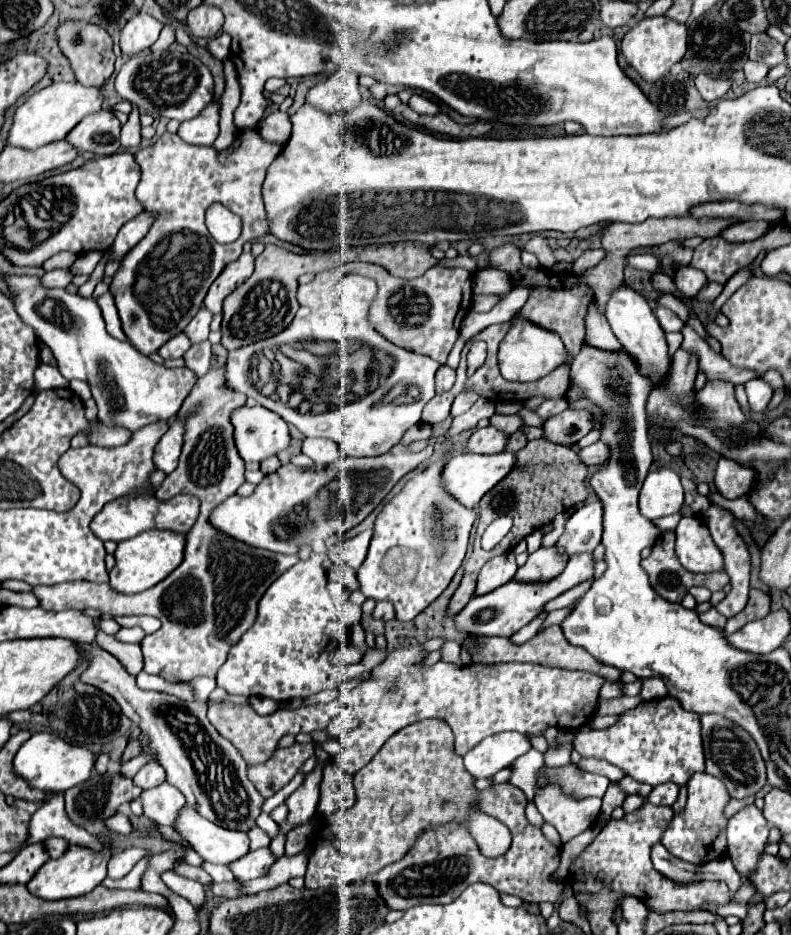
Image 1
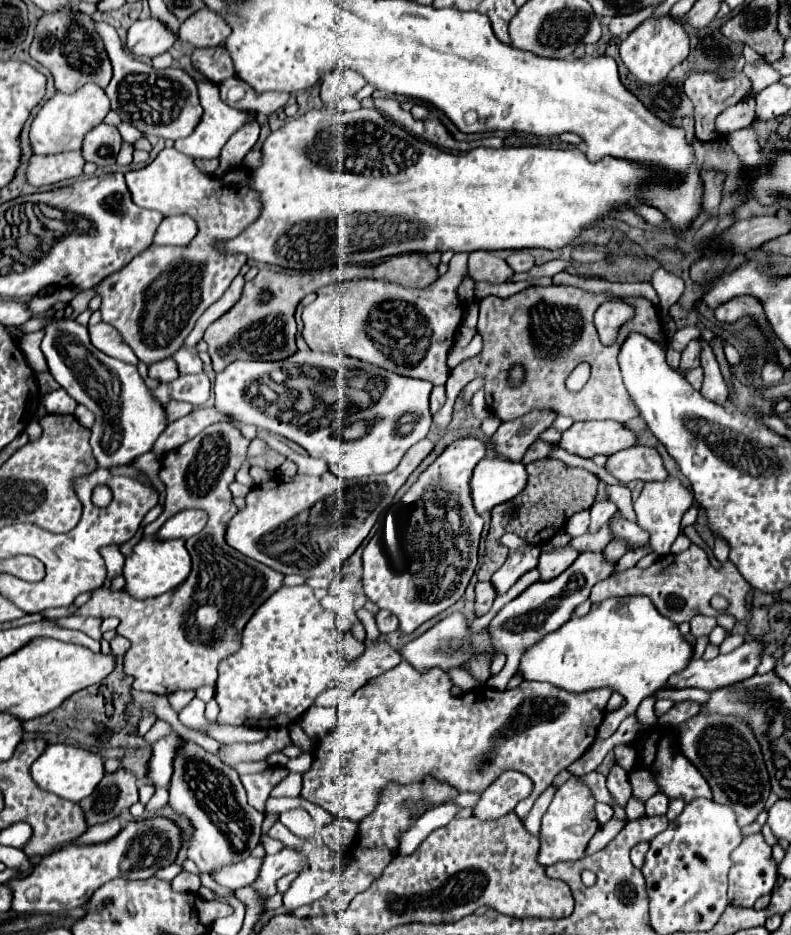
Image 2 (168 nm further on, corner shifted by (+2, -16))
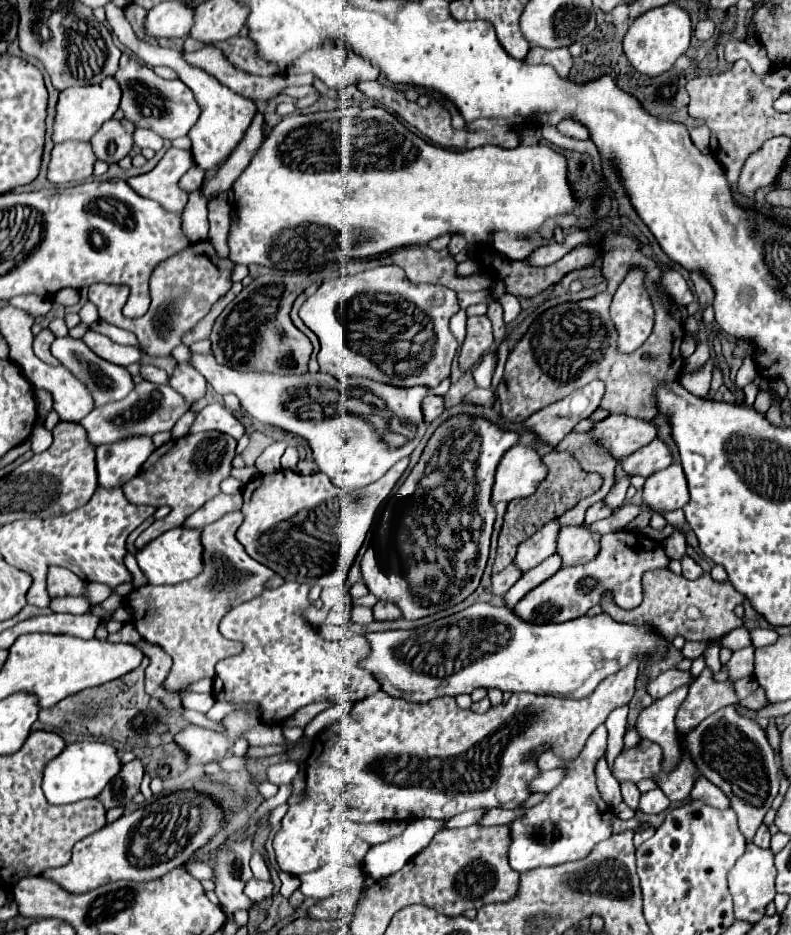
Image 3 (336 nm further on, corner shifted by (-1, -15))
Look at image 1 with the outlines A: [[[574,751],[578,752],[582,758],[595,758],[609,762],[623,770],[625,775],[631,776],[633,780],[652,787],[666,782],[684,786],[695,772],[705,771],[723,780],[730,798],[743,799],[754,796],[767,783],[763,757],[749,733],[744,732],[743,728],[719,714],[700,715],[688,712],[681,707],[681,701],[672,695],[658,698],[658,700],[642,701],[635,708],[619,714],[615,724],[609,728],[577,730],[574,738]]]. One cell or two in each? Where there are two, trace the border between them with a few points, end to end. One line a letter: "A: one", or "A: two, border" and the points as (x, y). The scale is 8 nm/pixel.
A: two, border (700, 715), (700, 736), (702, 739), (705, 770)

